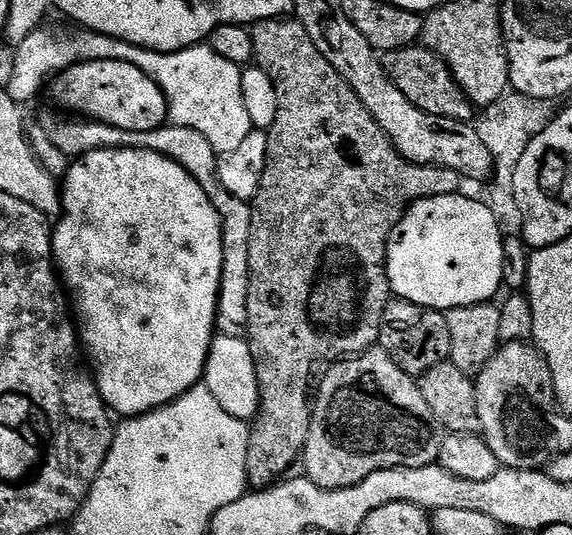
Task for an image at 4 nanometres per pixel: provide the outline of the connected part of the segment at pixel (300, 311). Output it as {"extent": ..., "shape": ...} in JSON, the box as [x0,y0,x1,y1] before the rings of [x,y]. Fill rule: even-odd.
{"extent":[246,17,464,489],"shape":[[[294,17],[280,19],[261,19],[253,24],[250,36],[254,42],[254,63],[272,77],[276,85],[276,121],[272,121],[269,131],[266,132],[268,141],[268,161],[264,165],[264,177],[260,177],[260,189],[252,201],[252,229],[248,241],[248,313],[246,314],[246,333],[252,353],[252,361],[256,365],[256,379],[260,385],[261,408],[250,427],[250,440],[248,441],[248,461],[246,462],[246,481],[251,488],[265,489],[274,486],[287,474],[286,470],[295,462],[301,460],[303,451],[306,450],[308,429],[310,428],[310,413],[312,410],[312,396],[317,392],[324,376],[330,372],[335,363],[361,355],[369,351],[378,343],[380,321],[384,317],[384,309],[392,298],[388,273],[386,272],[386,250],[390,244],[390,237],[394,234],[395,227],[402,220],[406,208],[411,203],[419,203],[421,199],[457,195],[463,190],[464,180],[460,173],[447,167],[433,167],[420,165],[408,161],[388,141],[384,129],[376,125],[372,113],[364,109],[364,101],[356,97],[356,93],[328,65],[328,57],[312,45],[312,37],[308,37],[308,29]]]}

